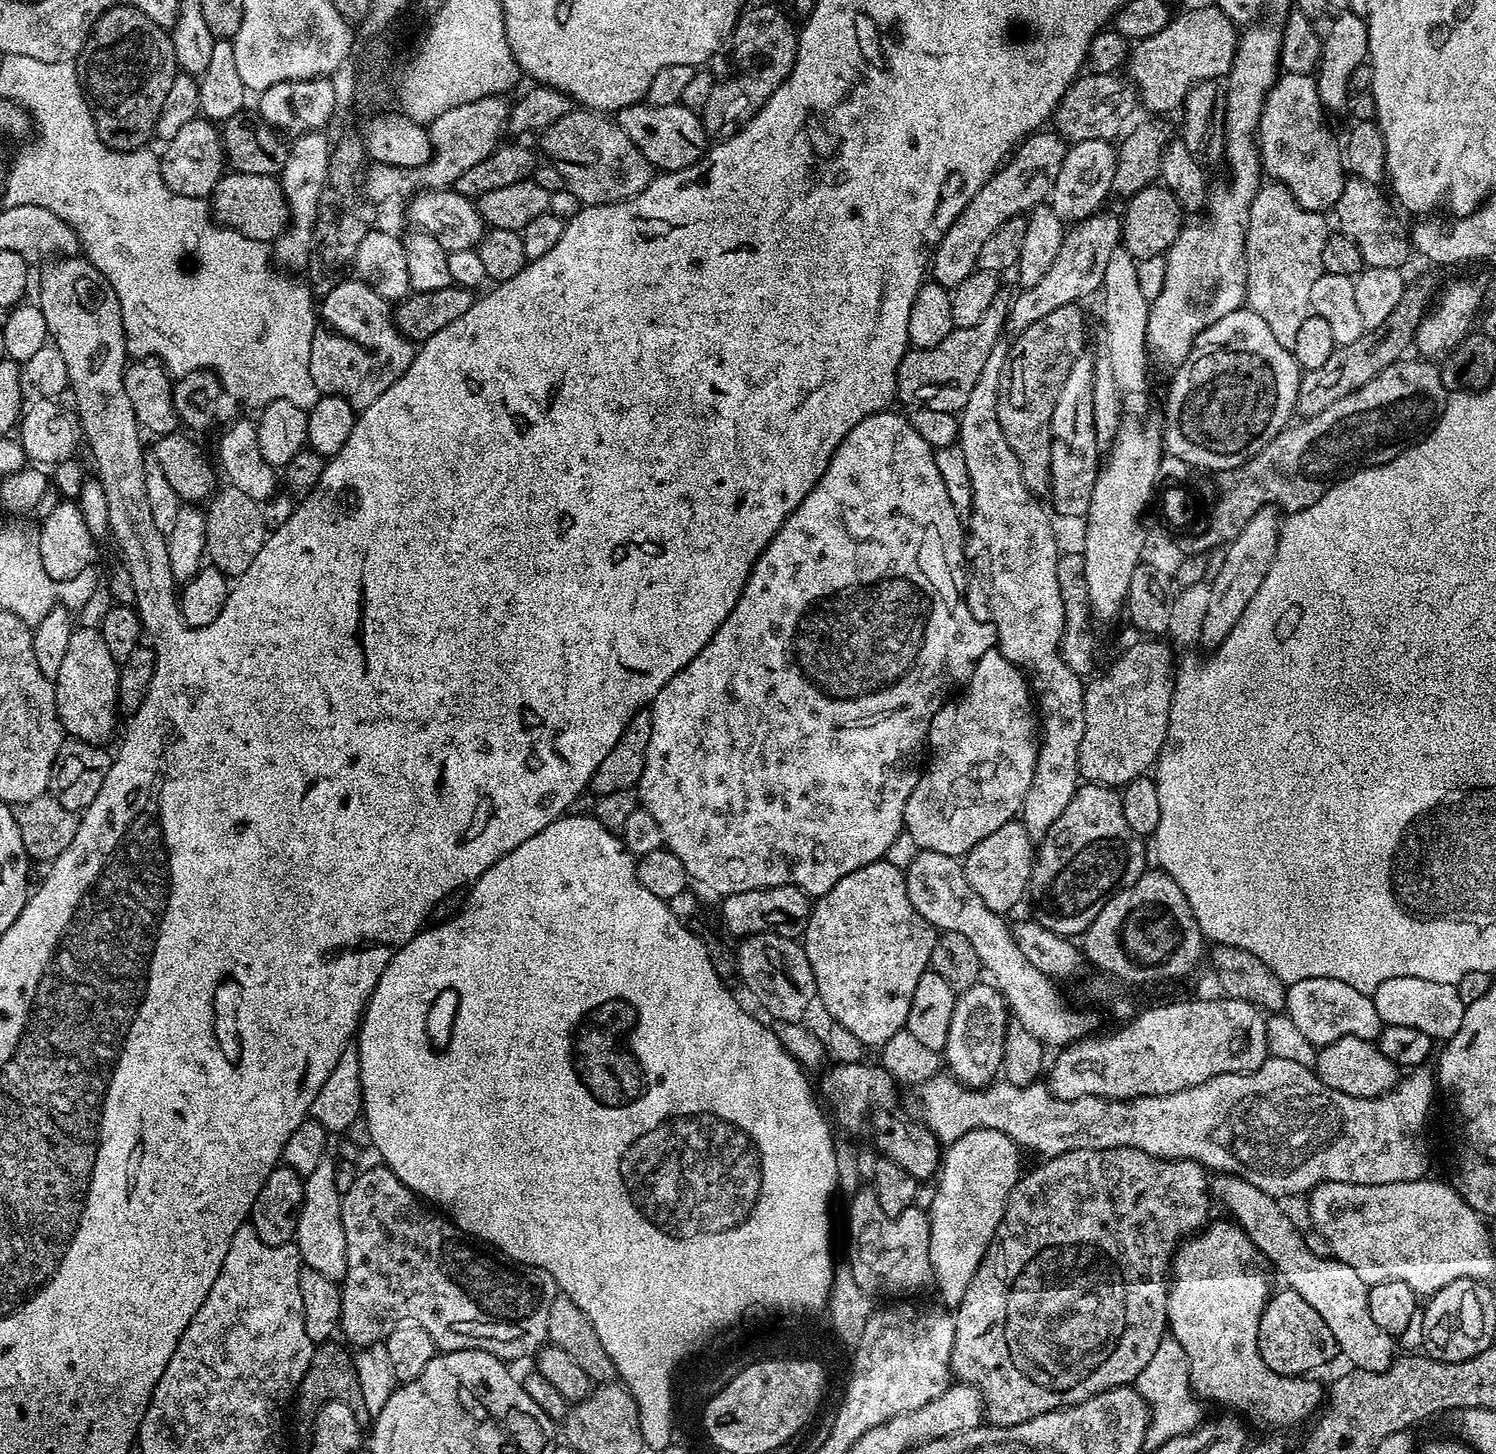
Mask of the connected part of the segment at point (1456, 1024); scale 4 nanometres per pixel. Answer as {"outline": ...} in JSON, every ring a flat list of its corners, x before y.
{"outline":[[1386,978,1382,986,1371,993,1374,1010,1378,1010,1381,1025,1384,1026,1414,1026,1414,1030,1422,1030,1422,1034,1432,1037,1436,1042,1447,1042,1451,1036,1458,1034,1462,1026,1466,1005,1460,997,1457,985,1446,982,1426,982,1426,978]]}

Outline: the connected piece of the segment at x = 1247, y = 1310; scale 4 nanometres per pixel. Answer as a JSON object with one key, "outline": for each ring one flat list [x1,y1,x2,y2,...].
{"outline":[[1224,1220,1217,1224,1209,1223,1203,1230,1187,1237,1172,1257,1168,1286,1168,1326,1171,1339,1177,1340,1186,1350,1191,1368,1190,1382,1201,1401,1217,1400,1228,1407,1225,1409,1248,1412,1249,1421,1252,1419,1256,1424,1280,1428,1283,1424,1300,1424,1304,1419,1307,1421,1321,1407,1326,1392,1312,1378,1283,1376,1270,1370,1270,1366,1262,1362,1262,1354,1258,1354,1258,1322,1273,1291,1268,1281,1268,1272,1268,1261,1239,1224,1227,1224]]}

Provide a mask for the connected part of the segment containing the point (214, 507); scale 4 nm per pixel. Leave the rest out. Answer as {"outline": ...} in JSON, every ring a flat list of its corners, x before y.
{"outline":[[232,485,224,486,211,497,206,508,206,553,211,567,219,569,229,578,246,572,267,540,268,529,263,507,257,500,247,497]]}

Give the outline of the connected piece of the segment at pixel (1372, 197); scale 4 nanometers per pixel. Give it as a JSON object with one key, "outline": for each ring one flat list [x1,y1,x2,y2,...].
{"outline":[[1345,179,1342,198,1336,203,1334,215,1340,219,1339,231,1349,236,1362,250,1367,267,1403,269,1410,253,1410,232,1407,227,1404,229,1403,222,1396,217,1397,209,1393,201,1388,201,1380,191,1371,180]]}

